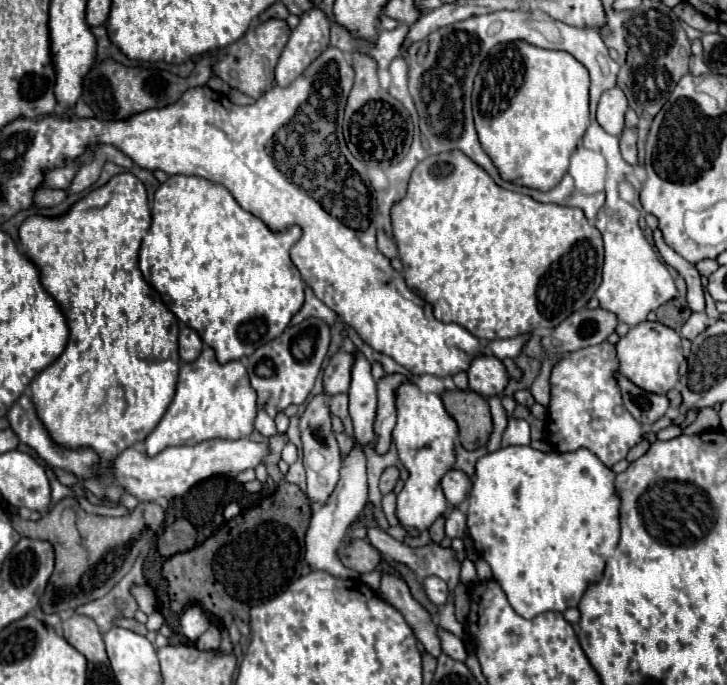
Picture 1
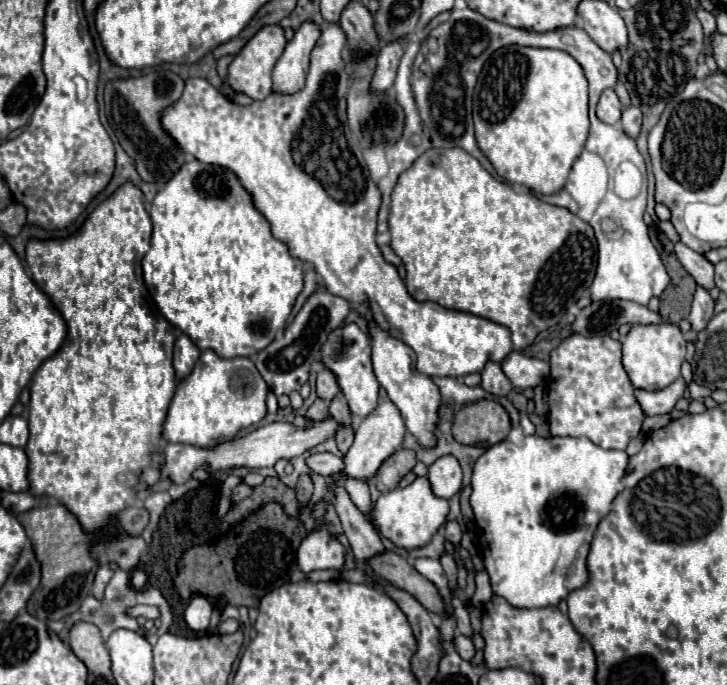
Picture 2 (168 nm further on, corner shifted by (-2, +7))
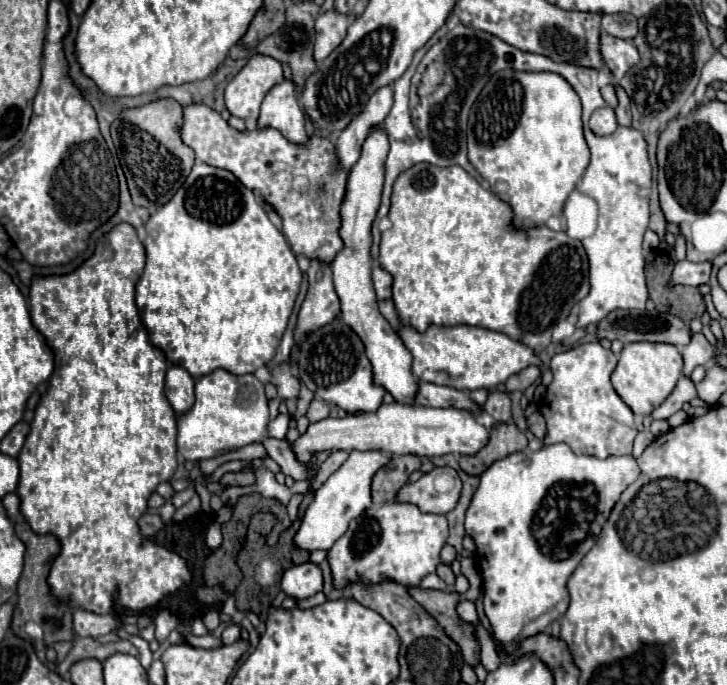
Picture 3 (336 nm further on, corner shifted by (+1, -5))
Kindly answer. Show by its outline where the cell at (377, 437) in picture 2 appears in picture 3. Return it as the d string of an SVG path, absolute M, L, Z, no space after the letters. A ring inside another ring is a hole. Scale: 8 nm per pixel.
M355 450L349 454L345 464L333 476L329 476L329 480L319 490L311 490L307 482L295 482L293 490L315 494L313 502L307 506L303 514L301 528L297 530L293 538L295 546L307 552L329 550L347 532L349 522L371 506L371 478L385 462L389 462L389 458L385 458L381 452L357 452Z

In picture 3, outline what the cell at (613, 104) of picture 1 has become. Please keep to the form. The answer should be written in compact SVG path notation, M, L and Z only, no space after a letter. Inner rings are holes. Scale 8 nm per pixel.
M605 106L605 108L599 108L593 112L591 120L589 120L589 128L597 134L597 136L607 136L607 134L613 134L615 128L617 128L617 120L615 120L615 112Z

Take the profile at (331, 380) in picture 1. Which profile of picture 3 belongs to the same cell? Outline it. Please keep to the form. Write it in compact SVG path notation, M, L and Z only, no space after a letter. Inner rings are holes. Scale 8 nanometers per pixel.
M313 400L311 406L309 406L309 410L307 410L309 422L313 424L313 422L319 422L319 420L323 420L323 418L327 418L327 416L329 416L329 406L327 406L327 402L323 402L323 400Z

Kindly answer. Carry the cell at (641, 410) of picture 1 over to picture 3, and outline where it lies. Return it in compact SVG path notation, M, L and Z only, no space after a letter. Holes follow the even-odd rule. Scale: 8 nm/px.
M681 376L679 382L677 382L677 386L675 386L675 390L669 394L669 398L667 398L659 408L653 410L651 416L653 416L655 420L667 420L671 414L679 412L685 402L691 402L693 398L697 398L695 384L691 382L691 378Z

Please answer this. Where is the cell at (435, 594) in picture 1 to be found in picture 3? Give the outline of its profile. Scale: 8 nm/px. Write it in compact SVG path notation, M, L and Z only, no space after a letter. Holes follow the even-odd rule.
M429 574L421 580L421 588L425 588L425 590L447 590L447 584L437 574Z

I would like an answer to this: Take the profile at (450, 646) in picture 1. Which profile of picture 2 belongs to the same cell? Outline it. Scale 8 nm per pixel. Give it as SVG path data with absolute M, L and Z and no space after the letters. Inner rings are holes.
M456 636L456 640L454 640L454 644L456 644L456 652L464 658L464 660L472 660L472 656L474 656L474 646L472 646L472 640L470 638L466 638L466 636Z

